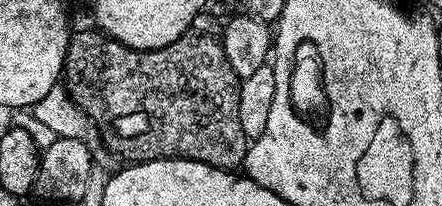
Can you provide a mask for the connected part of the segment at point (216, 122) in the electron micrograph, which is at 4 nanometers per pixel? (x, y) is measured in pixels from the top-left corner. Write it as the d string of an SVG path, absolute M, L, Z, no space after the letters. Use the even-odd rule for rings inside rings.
M218 35L183 36L183 44L179 44L179 52L147 52L147 60L135 68L135 76L131 76L131 84L135 84L135 104L167 104L167 116L159 116L155 128L163 128L163 132L155 132L151 124L143 124L139 116L135 116L135 108L131 108L131 84L123 88L123 84L111 84L107 88L107 96L99 100L103 108L99 108L99 116L95 120L107 120L111 128L107 128L107 148L127 162L140 160L162 160L178 158L205 162L214 168L235 170L244 163L249 141L241 130L239 121L239 85L241 83L226 60L223 41Z

